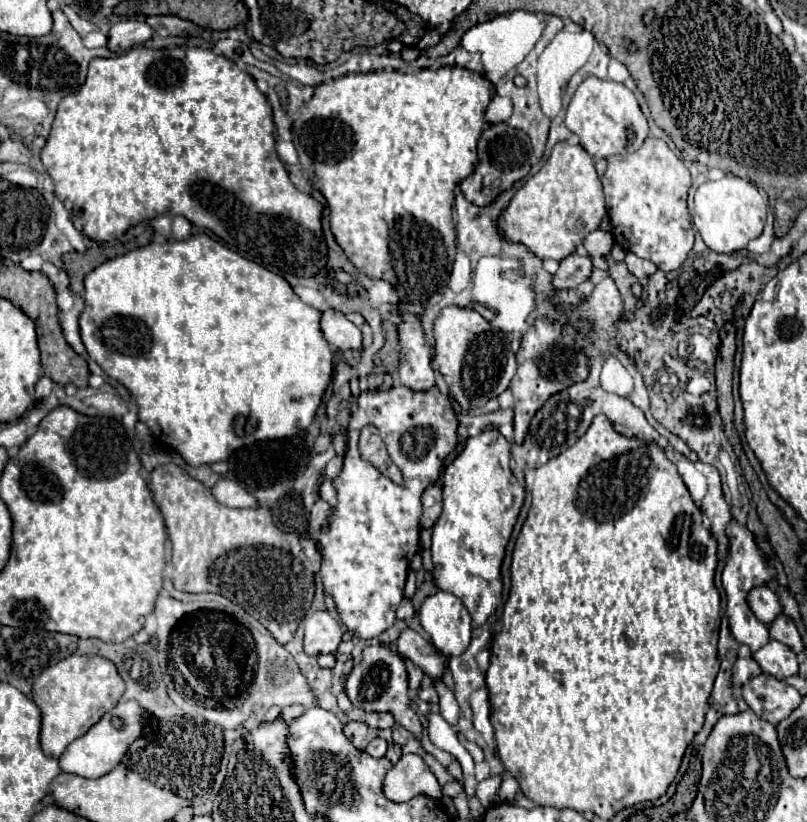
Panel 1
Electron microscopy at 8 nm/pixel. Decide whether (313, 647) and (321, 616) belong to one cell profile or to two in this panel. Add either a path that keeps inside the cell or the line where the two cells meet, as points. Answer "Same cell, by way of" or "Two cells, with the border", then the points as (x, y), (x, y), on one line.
Same cell, by way of (331, 632)

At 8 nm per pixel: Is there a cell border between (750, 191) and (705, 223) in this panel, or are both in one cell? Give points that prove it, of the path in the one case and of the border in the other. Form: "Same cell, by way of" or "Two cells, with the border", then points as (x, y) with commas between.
Same cell, by way of (723, 202)

